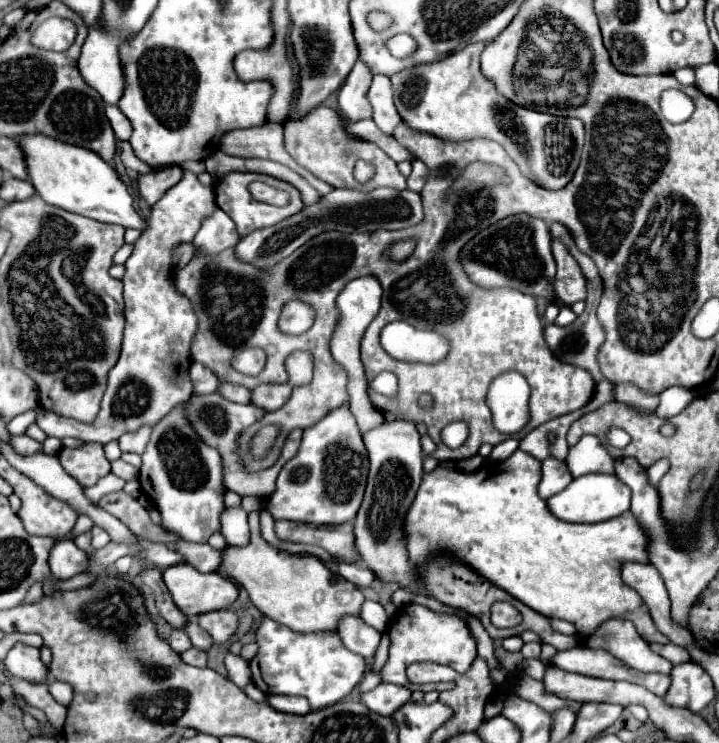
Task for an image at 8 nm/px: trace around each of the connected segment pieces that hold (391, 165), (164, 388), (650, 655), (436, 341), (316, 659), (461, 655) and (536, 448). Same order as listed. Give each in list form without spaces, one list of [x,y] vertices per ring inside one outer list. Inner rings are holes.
[[[316,107],[302,119],[288,119],[284,123],[284,143],[286,151],[310,173],[314,173],[318,179],[330,183],[332,187],[356,187],[362,191],[370,191],[376,187],[394,187],[398,191],[404,189],[404,175],[398,171],[396,163],[374,143],[368,143],[360,137],[346,137],[346,123],[340,119],[340,113],[330,107]],[[356,159],[364,159],[374,165],[376,173],[370,181],[358,183],[354,179],[354,163]]]
[[[184,171],[184,177],[178,185],[174,185],[154,207],[152,207],[152,215],[148,219],[148,229],[134,241],[134,249],[132,255],[126,261],[126,275],[122,279],[124,283],[124,343],[122,343],[122,353],[118,363],[110,369],[108,373],[108,387],[104,391],[102,397],[102,409],[96,417],[96,421],[92,425],[82,425],[76,423],[74,419],[66,419],[60,417],[48,409],[38,407],[36,409],[36,423],[42,431],[46,431],[46,435],[50,437],[74,437],[74,439],[82,439],[82,441],[98,441],[102,445],[106,445],[108,441],[118,439],[120,435],[128,433],[128,431],[138,431],[144,425],[154,425],[158,423],[164,415],[168,415],[168,411],[172,407],[176,407],[178,403],[184,403],[190,399],[192,395],[192,383],[188,377],[188,367],[190,367],[190,341],[196,333],[196,317],[192,311],[190,301],[180,295],[176,291],[176,287],[170,283],[172,279],[172,245],[176,243],[184,243],[184,241],[192,241],[194,235],[200,229],[200,221],[210,215],[216,209],[216,199],[214,199],[214,189],[212,187],[204,187],[194,173]]]
[[[610,619],[602,623],[586,641],[588,647],[600,647],[624,661],[626,665],[644,673],[670,673],[672,663],[656,655],[648,643],[636,633],[636,627],[624,619]]]
[[[404,321],[388,323],[380,333],[380,345],[400,361],[438,363],[448,353],[448,341],[442,335],[416,329]]]
[[[264,617],[256,629],[258,653],[250,661],[254,685],[268,695],[300,695],[306,697],[312,711],[330,707],[344,697],[362,681],[366,671],[366,661],[362,655],[348,651],[338,633],[310,633],[300,635],[272,619]]]
[[[410,605],[404,607],[396,613],[392,625],[390,625],[390,657],[386,665],[382,667],[382,681],[394,683],[394,685],[404,685],[410,691],[444,691],[452,689],[454,683],[430,683],[430,685],[416,685],[410,683],[406,677],[406,667],[418,661],[434,661],[434,663],[446,663],[458,673],[468,671],[476,657],[476,641],[472,639],[466,623],[458,617],[450,615],[436,615],[430,609],[422,605]]]
[[[588,403],[584,409],[562,415],[558,419],[552,419],[540,427],[536,427],[534,431],[530,431],[522,441],[520,441],[520,449],[524,449],[524,453],[536,457],[538,461],[544,461],[548,457],[566,459],[566,433],[568,433],[568,425],[572,425],[576,419],[580,419],[584,413],[594,411],[598,407],[602,407],[604,403]]]

